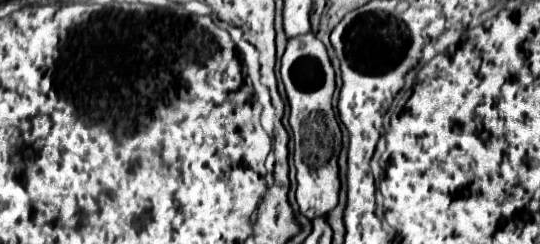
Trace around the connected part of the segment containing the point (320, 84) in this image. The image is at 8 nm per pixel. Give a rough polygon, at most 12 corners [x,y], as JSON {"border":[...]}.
{"border":[[314,36],[290,38],[282,82],[296,200],[308,220],[338,204],[342,134],[334,68]]}

